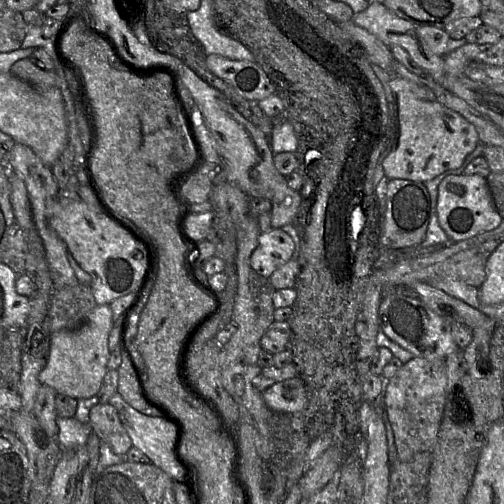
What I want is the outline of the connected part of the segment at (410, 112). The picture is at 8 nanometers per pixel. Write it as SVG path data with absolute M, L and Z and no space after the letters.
M393 74L389 85L394 95L399 140L383 161L382 167L388 179L424 183L447 170L460 167L480 141L475 126L414 82Z

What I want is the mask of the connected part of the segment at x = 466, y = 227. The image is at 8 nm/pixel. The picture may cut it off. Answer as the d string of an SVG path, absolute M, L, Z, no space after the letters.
M449 175L440 183L437 204L438 221L452 242L460 242L498 227L500 216L486 178L481 175Z

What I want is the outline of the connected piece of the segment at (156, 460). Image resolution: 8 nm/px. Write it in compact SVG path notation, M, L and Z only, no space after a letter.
M115 392L109 398L108 403L116 409L119 419L131 440L132 446L141 451L149 459L150 463L164 471L173 481L180 481L183 476L183 469L175 461L172 454L175 426L160 416L149 416L137 411L118 392Z

